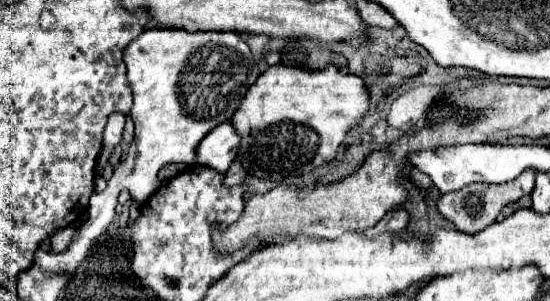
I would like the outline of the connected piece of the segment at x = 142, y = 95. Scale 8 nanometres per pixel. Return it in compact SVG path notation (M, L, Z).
M146 28L124 50L128 84L134 94L130 116L134 120L134 142L128 158L114 170L104 192L90 198L88 220L78 228L66 252L50 254L38 248L34 264L46 274L66 274L68 280L88 258L98 238L112 222L116 200L122 188L132 192L136 204L144 204L158 190L158 170L172 162L194 164L198 142L222 122L228 122L240 104L242 94L256 82L258 64L248 44L236 32L186 32L180 28Z

